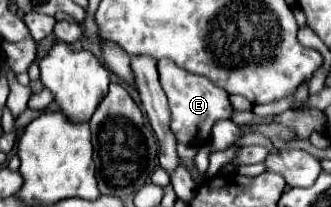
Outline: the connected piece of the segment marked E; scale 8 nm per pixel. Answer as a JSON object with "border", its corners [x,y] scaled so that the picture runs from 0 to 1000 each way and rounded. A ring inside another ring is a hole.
{"border":[[[489,280],[477,290],[477,357],[489,435],[502,444],[508,512],[514,512],[514,628],[532,657],[532,686],[556,686],[568,705],[610,705],[640,638],[640,609],[659,580],[695,580],[707,522],[695,502],[689,444],[671,444],[653,406],[634,406],[616,367],[574,357],[538,329],[520,290]]]}

